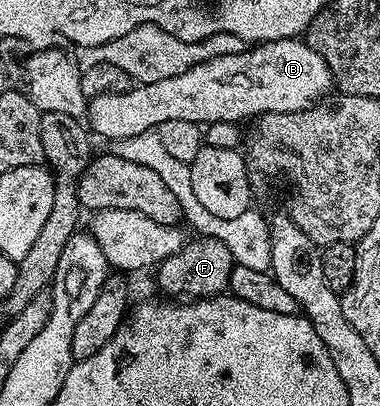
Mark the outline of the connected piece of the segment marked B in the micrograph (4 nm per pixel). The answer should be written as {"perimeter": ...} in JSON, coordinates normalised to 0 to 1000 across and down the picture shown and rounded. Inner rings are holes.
{"perimeter":[[[792,94],[739,96],[661,113],[632,131],[553,145],[545,155],[516,160],[463,190],[432,190],[432,200],[353,209],[326,229],[245,236],[232,254],[232,303],[250,335],[271,333],[279,347],[297,347],[403,323],[432,308],[432,298],[505,298],[524,308],[626,303],[634,293],[666,296],[682,283],[705,278],[805,273],[829,254],[845,254],[871,224],[868,172],[853,140],[842,140],[842,131],[832,131],[832,121],[821,121],[816,108]]]}

